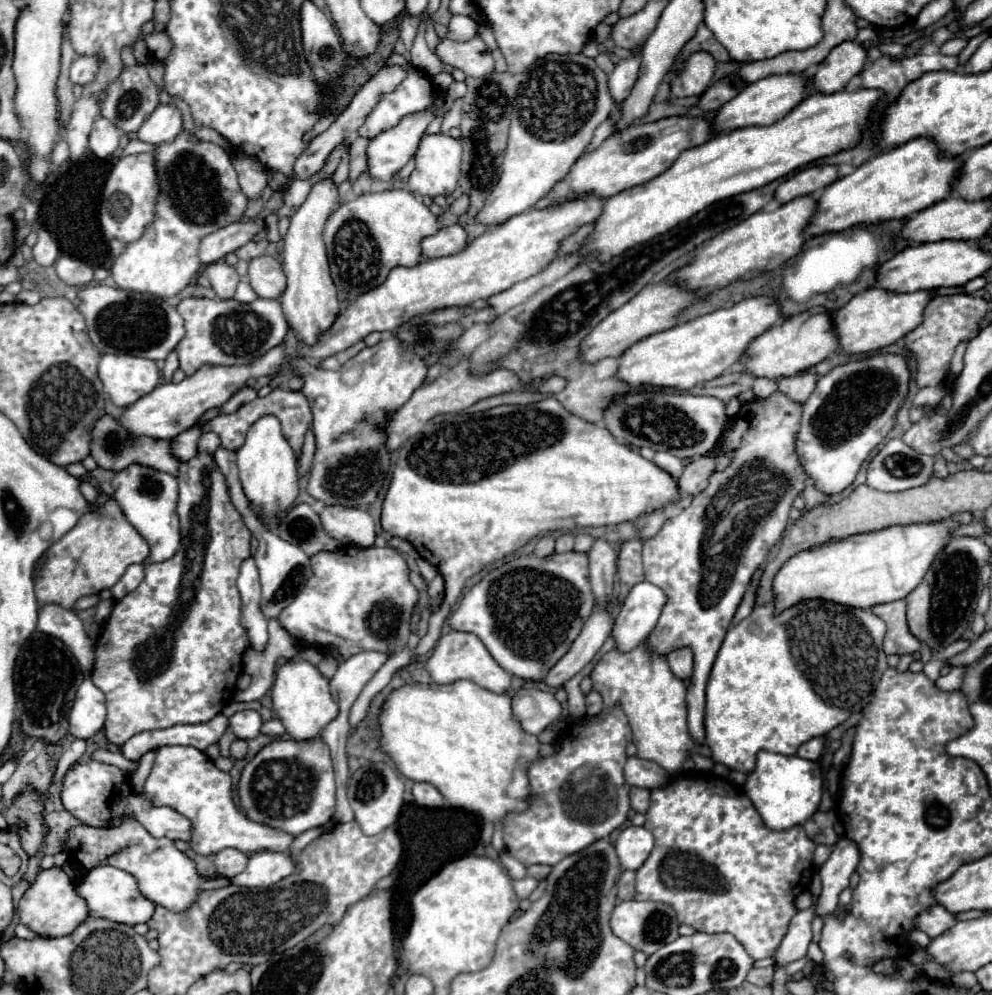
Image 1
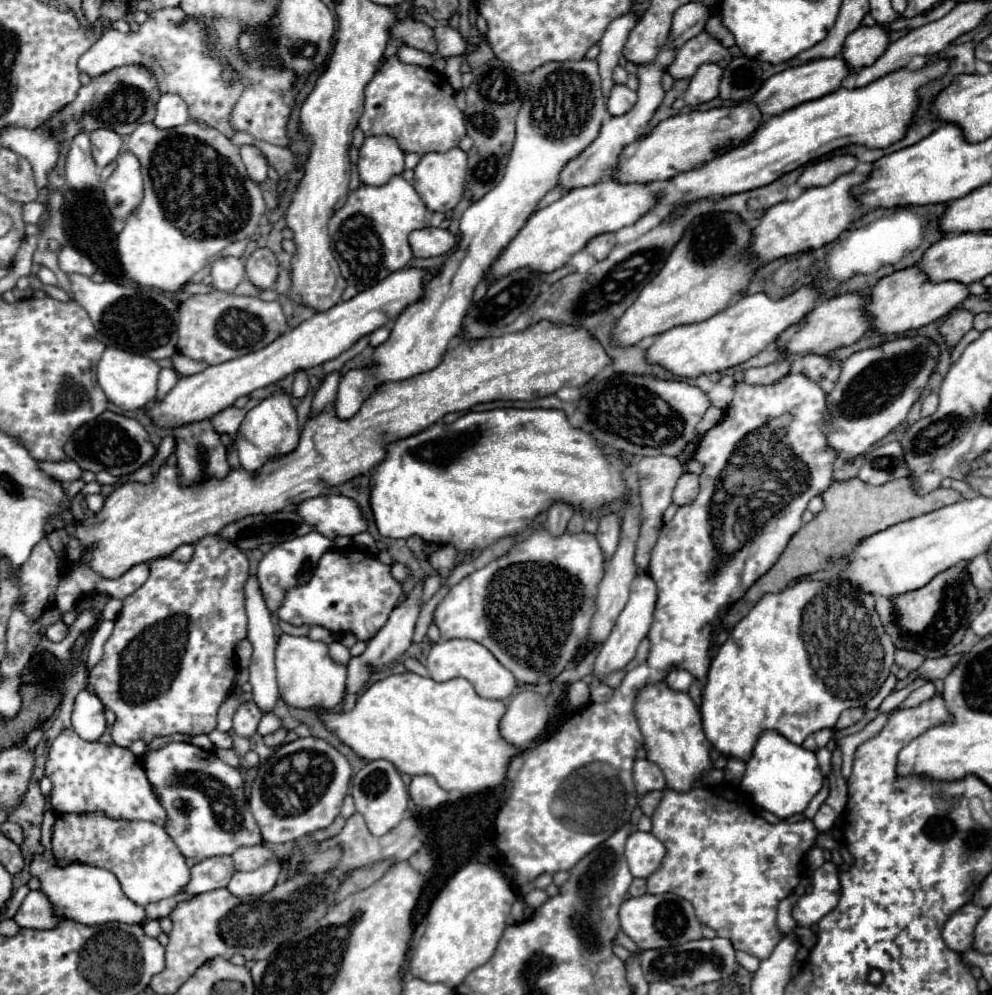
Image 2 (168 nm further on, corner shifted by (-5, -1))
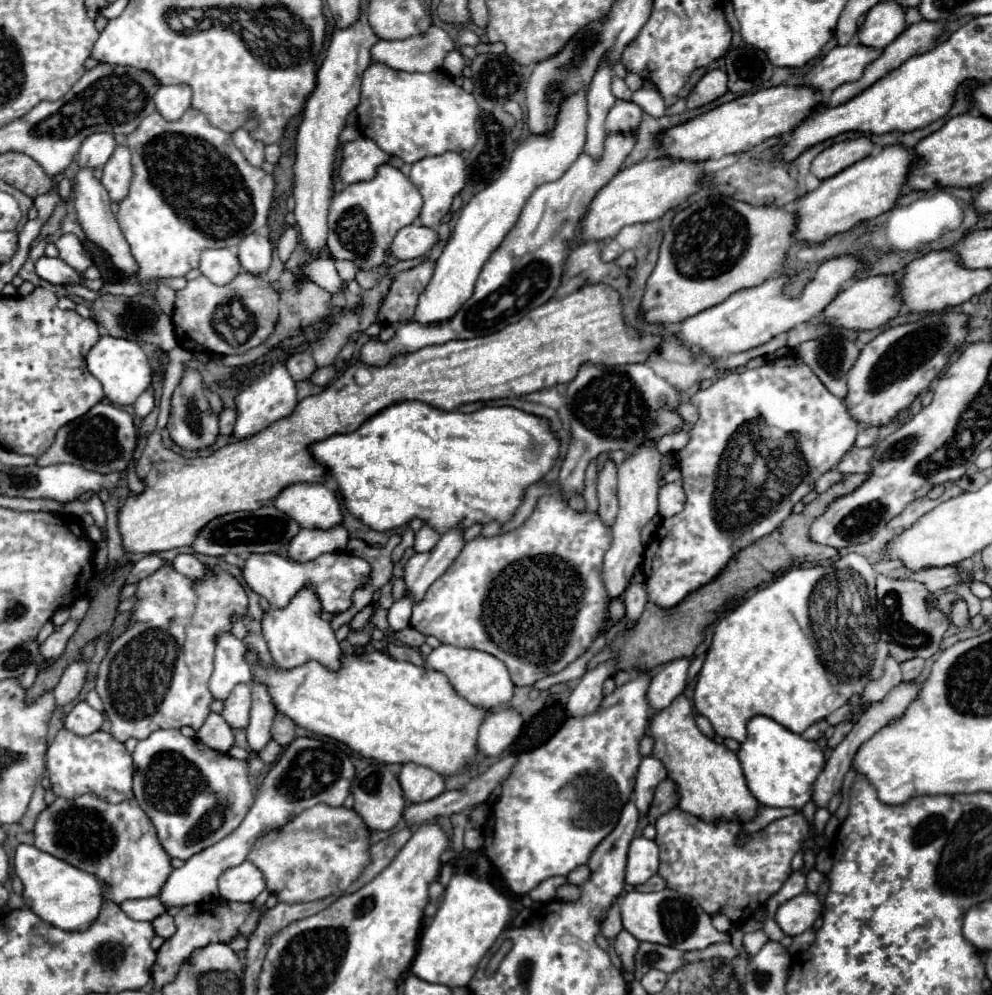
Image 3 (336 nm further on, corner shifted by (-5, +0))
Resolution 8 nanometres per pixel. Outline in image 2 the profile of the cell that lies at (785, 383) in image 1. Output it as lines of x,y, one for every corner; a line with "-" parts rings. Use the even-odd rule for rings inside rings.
800,356
792,362
790,374
800,372
808,376
812,382
816,382
824,392
830,392
834,388
834,382
840,374
840,362
830,360
828,356

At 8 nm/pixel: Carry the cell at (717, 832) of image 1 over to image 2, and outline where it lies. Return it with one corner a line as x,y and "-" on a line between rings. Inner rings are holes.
666,788
652,814
652,834
666,846
666,856
660,868
646,878
646,892
672,892
688,900
698,920
714,928
716,936
732,940
736,950
760,960
768,958
782,940
776,922
778,904
800,886
802,860
816,846
818,830
812,820
770,824
754,812
744,794
742,804
734,804
720,800
708,788
688,792

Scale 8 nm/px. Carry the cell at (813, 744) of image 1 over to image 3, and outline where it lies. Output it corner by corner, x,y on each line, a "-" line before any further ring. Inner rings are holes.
822,719
822,721
818,721
818,723
814,723
814,725
810,725
802,735
806,737
806,739
820,739
822,735
824,735
824,731
828,729
828,721
826,719

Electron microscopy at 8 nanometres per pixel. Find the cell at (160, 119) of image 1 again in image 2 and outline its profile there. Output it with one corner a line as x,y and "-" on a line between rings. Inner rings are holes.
176,94
160,96
160,100
156,104
156,118
152,120
152,124
156,124
156,128
168,130
168,128
186,124
188,120
190,120
190,116
188,116
186,102
180,96
176,96

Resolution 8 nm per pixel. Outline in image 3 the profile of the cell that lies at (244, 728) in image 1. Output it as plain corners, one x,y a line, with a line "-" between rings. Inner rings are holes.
236,685
224,701
224,721
234,729
244,729
250,721
250,685

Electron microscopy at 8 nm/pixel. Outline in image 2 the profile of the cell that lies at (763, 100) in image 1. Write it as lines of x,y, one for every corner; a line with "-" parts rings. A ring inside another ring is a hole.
838,56
806,62
806,64
800,64
800,66
786,68
784,72
778,72
772,78
768,78
762,84
762,88
752,96
752,102
758,106
758,110
762,112
764,118
778,116
778,114
784,114
790,108
796,108
796,106
800,106
804,102
810,102
810,100
816,100
816,98
822,98
822,96
834,92
836,88
840,88
842,80
846,76
848,76
846,64

